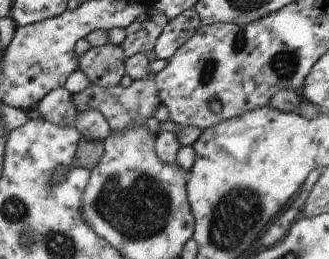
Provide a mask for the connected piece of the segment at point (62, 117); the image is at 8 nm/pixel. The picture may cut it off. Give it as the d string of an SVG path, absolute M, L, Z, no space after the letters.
M64 87L53 89L45 95L34 108L40 113L40 118L58 127L75 127L79 111L73 102L73 95Z

